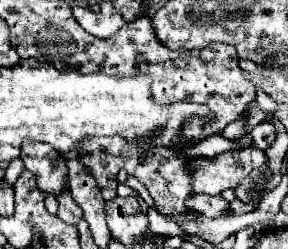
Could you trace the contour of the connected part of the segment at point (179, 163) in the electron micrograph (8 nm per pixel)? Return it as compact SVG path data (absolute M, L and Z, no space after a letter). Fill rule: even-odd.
M93 137L93 139L85 139L81 141L79 147L79 157L83 161L83 165L87 169L93 171L99 189L103 193L103 197L109 201L115 197L117 193L117 173L121 169L125 169L131 177L137 177L147 191L151 193L151 197L155 199L157 211L163 217L173 217L173 219L185 219L189 213L189 209L185 207L185 199L193 193L189 187L189 171L187 171L187 161L189 157L179 155L175 151L175 147L151 147L149 151L141 149L139 145L133 145L121 137Z

